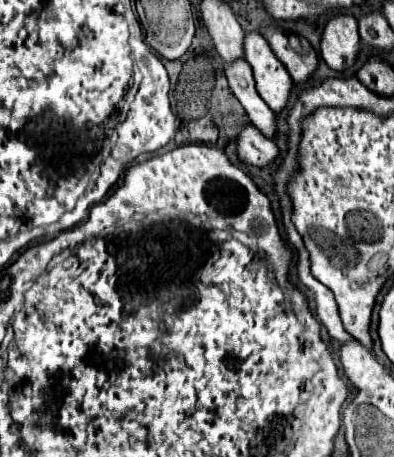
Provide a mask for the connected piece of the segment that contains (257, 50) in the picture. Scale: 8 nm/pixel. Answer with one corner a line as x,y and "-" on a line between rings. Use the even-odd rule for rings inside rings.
248,31
244,35
244,59
252,67
252,75
256,81
258,95
278,113
286,107
288,95
292,89
292,79
284,65
276,59
266,39
256,33

